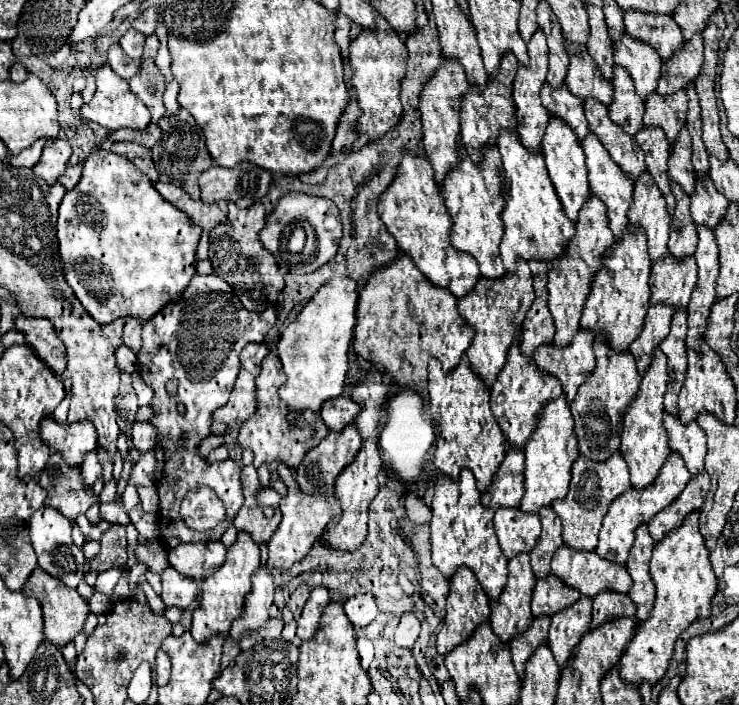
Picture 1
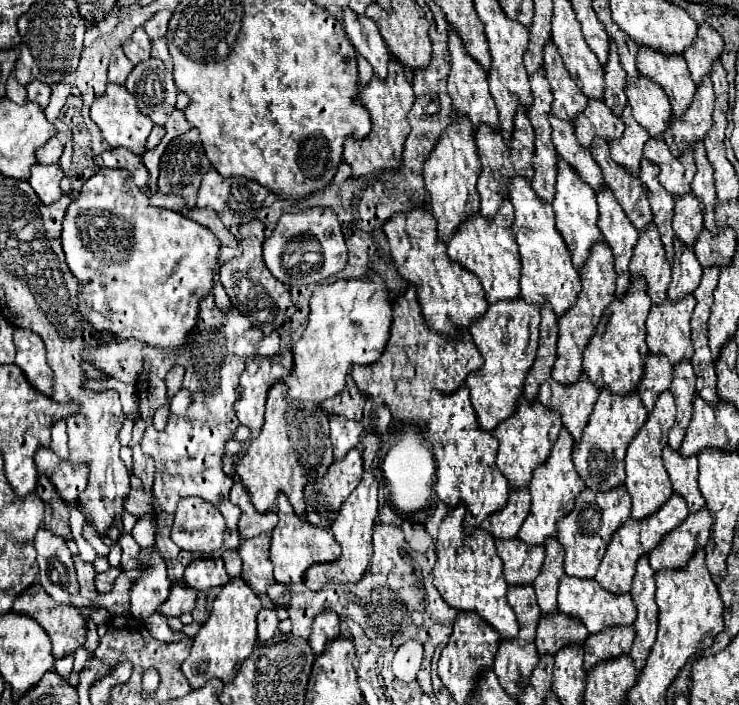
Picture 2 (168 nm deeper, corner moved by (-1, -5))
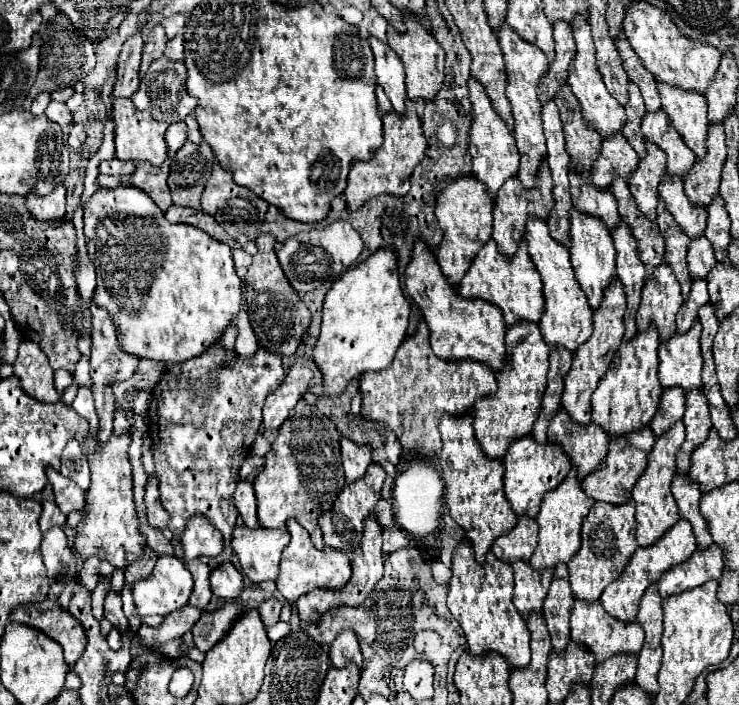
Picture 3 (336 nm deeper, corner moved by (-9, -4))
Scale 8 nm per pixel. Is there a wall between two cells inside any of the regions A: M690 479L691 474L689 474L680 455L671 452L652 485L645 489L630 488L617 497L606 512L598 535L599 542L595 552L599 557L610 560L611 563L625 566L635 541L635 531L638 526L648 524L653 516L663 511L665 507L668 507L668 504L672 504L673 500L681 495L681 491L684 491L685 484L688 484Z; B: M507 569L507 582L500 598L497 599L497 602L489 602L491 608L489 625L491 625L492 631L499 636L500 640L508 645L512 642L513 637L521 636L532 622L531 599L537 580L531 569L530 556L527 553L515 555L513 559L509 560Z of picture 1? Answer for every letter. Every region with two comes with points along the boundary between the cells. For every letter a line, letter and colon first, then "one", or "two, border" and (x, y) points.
A: one
B: one

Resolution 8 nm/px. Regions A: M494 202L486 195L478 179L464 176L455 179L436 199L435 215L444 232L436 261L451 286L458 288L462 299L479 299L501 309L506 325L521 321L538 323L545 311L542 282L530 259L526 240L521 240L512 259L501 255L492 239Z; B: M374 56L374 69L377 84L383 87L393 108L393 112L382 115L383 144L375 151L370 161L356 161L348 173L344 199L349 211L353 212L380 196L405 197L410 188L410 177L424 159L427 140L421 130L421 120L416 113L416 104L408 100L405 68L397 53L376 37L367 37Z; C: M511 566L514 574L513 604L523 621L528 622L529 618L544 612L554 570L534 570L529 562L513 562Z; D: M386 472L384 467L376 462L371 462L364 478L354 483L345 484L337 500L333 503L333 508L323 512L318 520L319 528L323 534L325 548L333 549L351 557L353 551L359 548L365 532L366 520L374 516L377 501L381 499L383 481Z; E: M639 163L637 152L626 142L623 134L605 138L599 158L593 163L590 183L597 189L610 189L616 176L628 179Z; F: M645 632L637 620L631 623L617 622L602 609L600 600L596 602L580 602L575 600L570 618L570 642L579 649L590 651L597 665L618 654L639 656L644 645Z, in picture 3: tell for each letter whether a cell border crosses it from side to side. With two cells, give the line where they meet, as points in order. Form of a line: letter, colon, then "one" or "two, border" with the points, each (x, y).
A: two, border (491, 237), (472, 259), (472, 263), (460, 280), (459, 288)
B: two, border (407, 99), (405, 101), (405, 112), (401, 116), (393, 112)
C: one
D: one
E: one
F: one

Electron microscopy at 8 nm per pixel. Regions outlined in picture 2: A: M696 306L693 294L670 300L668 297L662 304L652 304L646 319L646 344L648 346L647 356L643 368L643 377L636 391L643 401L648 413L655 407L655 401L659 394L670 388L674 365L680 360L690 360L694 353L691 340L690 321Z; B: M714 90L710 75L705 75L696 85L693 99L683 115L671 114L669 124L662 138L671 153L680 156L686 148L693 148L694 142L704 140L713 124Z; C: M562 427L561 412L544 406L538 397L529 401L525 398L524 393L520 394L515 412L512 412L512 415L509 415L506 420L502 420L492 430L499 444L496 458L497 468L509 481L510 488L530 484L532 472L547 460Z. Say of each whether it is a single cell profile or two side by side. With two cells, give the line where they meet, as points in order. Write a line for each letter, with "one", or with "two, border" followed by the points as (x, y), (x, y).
A: two, border (650, 352), (663, 353), (673, 365)
B: one
C: one

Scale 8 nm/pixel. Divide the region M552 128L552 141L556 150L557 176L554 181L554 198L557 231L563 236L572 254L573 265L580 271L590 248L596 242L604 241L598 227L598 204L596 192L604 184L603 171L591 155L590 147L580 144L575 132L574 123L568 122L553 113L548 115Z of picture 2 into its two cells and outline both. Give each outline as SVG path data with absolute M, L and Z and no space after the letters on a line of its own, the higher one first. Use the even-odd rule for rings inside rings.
M553 113L548 115L552 128L552 141L556 155L576 168L577 172L587 184L598 192L598 188L604 184L603 171L591 155L590 147L580 144L575 132L574 123L568 122Z
M556 155L557 176L554 181L554 198L552 200L553 211L555 211L557 231L563 236L569 251L572 254L573 265L580 271L586 257L589 256L590 248L596 242L604 241L601 230L598 227L598 204L596 193L587 181L583 180L576 168L561 156Z

